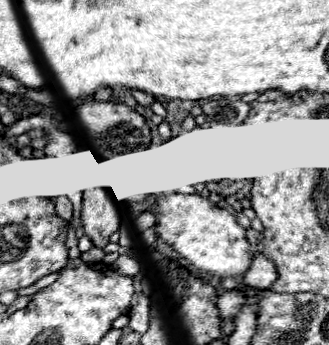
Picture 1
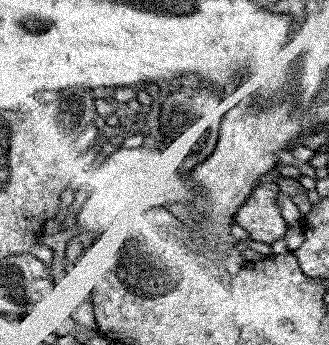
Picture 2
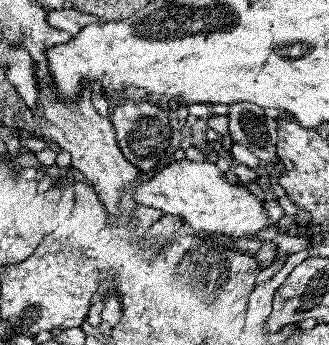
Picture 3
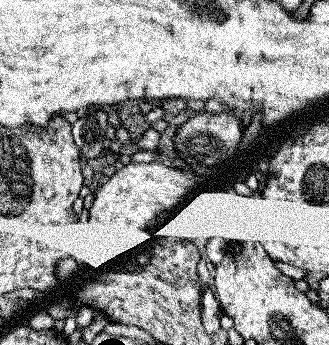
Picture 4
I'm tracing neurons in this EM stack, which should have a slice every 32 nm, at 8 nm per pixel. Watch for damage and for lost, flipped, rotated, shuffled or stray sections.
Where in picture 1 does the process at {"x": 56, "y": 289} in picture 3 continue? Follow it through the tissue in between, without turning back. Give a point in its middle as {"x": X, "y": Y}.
{"x": 69, "y": 312}

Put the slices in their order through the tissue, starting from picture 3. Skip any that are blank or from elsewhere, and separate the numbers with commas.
3, 2, 4, 1

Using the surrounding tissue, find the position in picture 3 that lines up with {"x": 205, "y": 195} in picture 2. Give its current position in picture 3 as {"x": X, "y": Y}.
{"x": 129, "y": 194}

